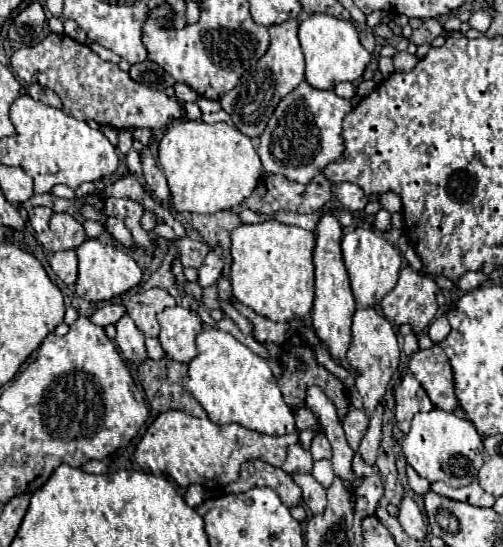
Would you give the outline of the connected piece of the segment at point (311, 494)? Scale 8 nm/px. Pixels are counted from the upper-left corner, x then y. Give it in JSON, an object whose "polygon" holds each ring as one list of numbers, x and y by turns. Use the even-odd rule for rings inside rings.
{"polygon":[[311,473,305,475,293,475,293,481,303,489,303,501,305,505,311,509,313,515,321,515,327,499,325,499,325,487,321,483,317,483,317,479]]}

